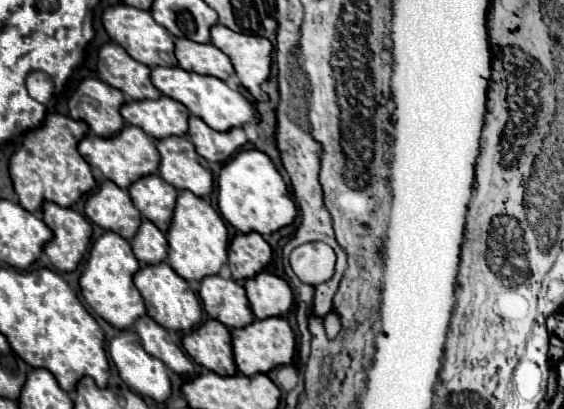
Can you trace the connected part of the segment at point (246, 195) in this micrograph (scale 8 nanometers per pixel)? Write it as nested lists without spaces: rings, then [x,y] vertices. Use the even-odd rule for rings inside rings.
[[[258,149],[240,151],[222,167],[218,177],[218,207],[222,217],[242,233],[256,231],[268,235],[290,225],[296,217],[296,205],[288,195],[282,175],[276,171],[272,159]]]

